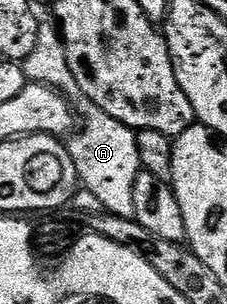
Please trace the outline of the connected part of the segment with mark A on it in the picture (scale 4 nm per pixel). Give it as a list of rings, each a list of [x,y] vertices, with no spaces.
[[[39,21],[36,52],[26,58],[24,65],[27,83],[51,86],[59,94],[66,95],[77,117],[81,123],[82,120],[84,122],[84,128],[75,131],[65,143],[65,148],[76,165],[79,183],[103,205],[101,207],[107,213],[135,219],[135,182],[142,173],[137,131],[106,112],[98,118],[100,106],[78,87],[66,55],[66,44],[53,21]]]

